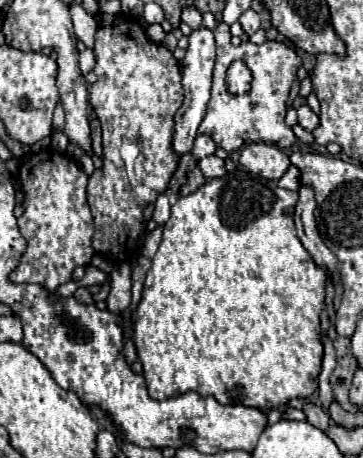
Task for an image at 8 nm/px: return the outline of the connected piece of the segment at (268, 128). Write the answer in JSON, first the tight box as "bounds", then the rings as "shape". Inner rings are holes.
{"bounds":[198,23,302,153],"shape":[[[218,23],[214,29],[216,37],[216,65],[214,65],[214,79],[212,79],[212,97],[206,107],[206,115],[200,123],[198,135],[208,135],[214,143],[228,153],[240,149],[244,143],[272,143],[280,149],[290,149],[296,143],[292,129],[284,123],[286,115],[286,101],[290,95],[292,81],[296,77],[296,69],[302,63],[294,49],[278,41],[266,41],[262,45],[254,43],[240,43],[234,47],[230,43],[230,29],[226,23]],[[232,61],[244,61],[246,67],[252,71],[250,91],[244,95],[232,95],[226,87],[226,69]]]}

